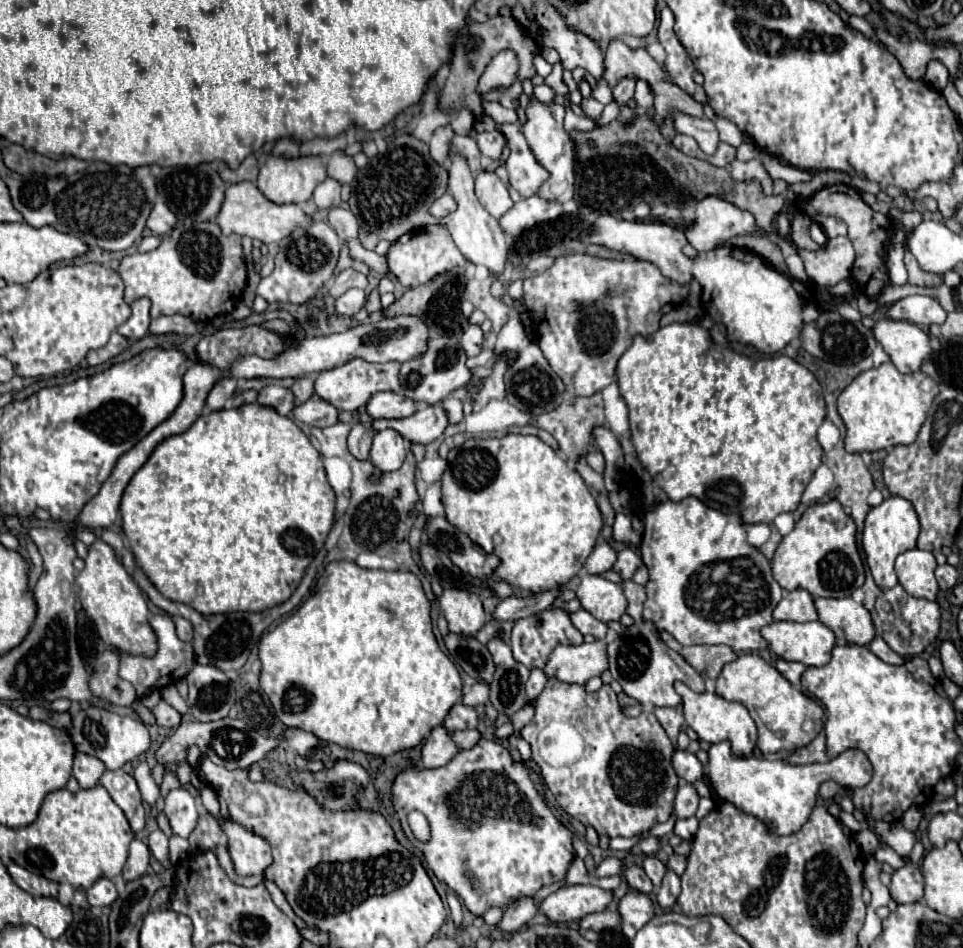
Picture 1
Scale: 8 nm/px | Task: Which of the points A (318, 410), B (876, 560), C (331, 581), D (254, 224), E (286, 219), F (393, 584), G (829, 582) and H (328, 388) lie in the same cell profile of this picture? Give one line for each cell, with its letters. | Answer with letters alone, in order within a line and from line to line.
A
B
C F
D E
G
H

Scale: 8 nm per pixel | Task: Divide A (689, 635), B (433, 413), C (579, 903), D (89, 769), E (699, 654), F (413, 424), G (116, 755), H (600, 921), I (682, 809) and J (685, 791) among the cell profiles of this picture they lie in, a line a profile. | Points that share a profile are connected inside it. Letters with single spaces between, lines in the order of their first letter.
A
B F
C
D
E
G
H
I J

